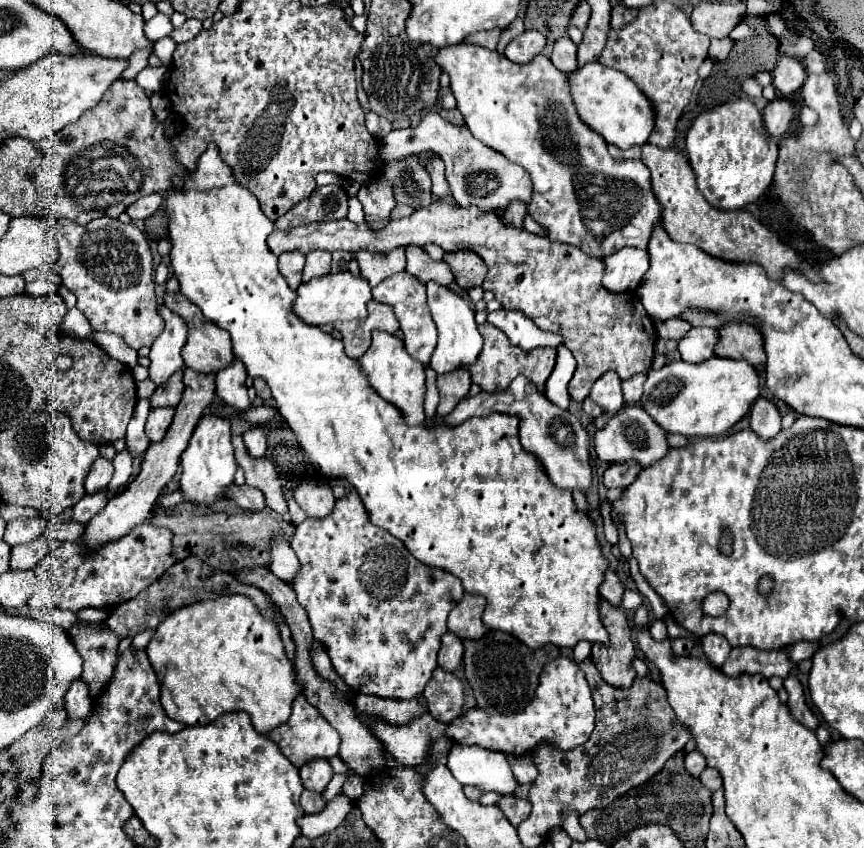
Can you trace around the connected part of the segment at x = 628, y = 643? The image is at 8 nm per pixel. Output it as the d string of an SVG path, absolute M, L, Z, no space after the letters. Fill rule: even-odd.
M601 601L601 621L609 631L611 645L609 651L593 651L591 661L611 687L629 689L635 681L635 669L631 667L631 661L635 659L635 643L625 611L613 607L609 601Z

